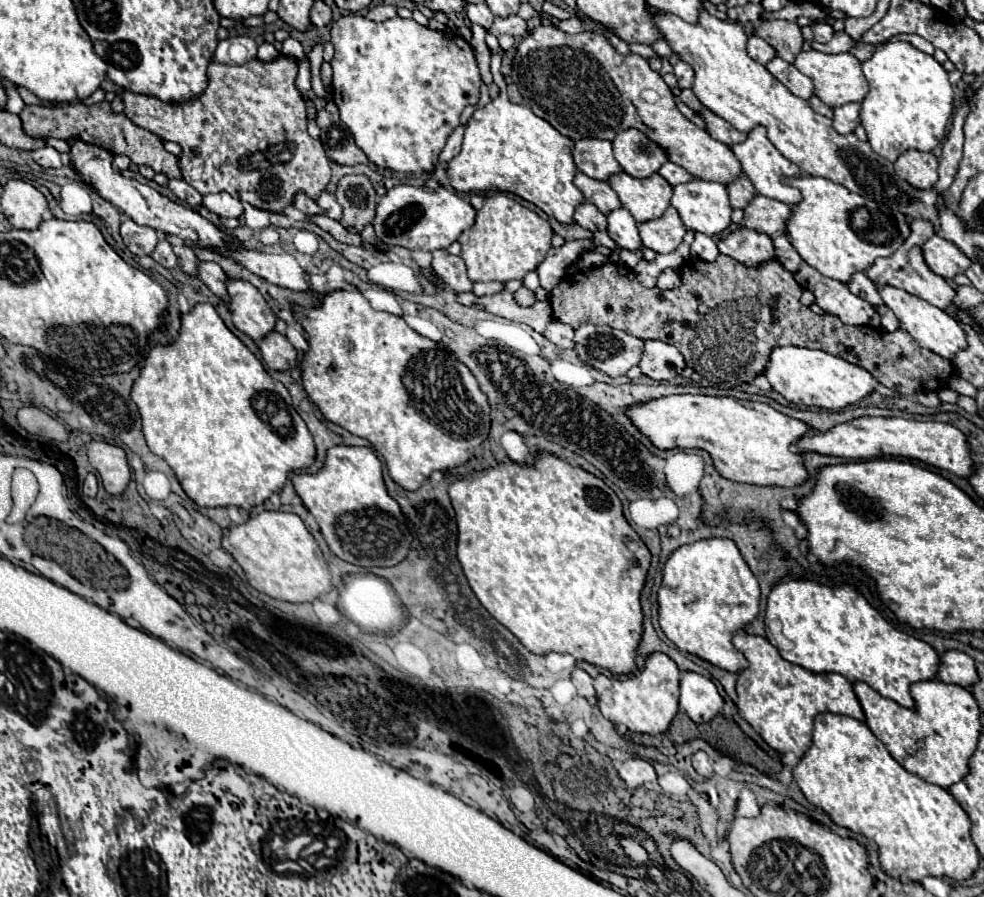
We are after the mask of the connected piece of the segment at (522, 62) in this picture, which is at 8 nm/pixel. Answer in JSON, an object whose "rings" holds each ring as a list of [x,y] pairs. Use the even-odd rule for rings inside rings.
{"rings":[[[537,25],[529,31],[527,37],[521,39],[517,45],[517,53],[513,57],[513,83],[523,95],[525,105],[541,119],[545,119],[549,125],[553,125],[561,135],[577,141],[585,137],[597,137],[613,141],[617,133],[625,129],[639,129],[645,133],[653,143],[657,143],[669,157],[669,161],[681,165],[685,171],[689,171],[693,177],[709,179],[727,185],[733,175],[741,175],[741,165],[737,163],[737,157],[729,147],[717,139],[713,139],[705,129],[699,129],[693,125],[679,109],[673,99],[671,89],[665,85],[659,73],[655,73],[649,63],[635,55],[621,55],[615,51],[615,47],[603,37],[595,33],[577,33],[569,35],[557,27]],[[645,93],[653,93],[655,99],[647,101]]]}

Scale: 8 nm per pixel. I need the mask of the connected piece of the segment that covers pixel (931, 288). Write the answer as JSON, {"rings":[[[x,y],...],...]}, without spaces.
{"rings":[[[917,221],[917,223],[913,223],[911,225],[911,235],[905,239],[905,243],[891,255],[891,257],[885,257],[885,259],[877,259],[867,271],[865,271],[865,275],[877,285],[877,287],[883,287],[883,285],[893,285],[893,287],[897,287],[897,289],[903,289],[903,291],[907,291],[907,293],[911,293],[911,295],[917,295],[917,297],[921,297],[921,299],[925,299],[925,301],[929,301],[931,305],[935,305],[935,307],[939,307],[939,309],[947,309],[947,307],[953,307],[953,309],[957,309],[955,305],[953,305],[953,297],[955,297],[955,289],[943,279],[943,277],[939,277],[939,275],[935,275],[927,265],[925,265],[925,261],[923,261],[923,255],[921,255],[921,243],[925,241],[925,239],[929,239],[929,235],[933,235],[935,233],[935,227],[931,225],[931,223],[925,223],[925,221]]]}

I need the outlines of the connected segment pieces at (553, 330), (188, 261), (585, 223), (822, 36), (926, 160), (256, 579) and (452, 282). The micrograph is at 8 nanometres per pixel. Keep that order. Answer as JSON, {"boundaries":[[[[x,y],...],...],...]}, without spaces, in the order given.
{"boundaries":[[[[553,319],[549,325],[551,327],[547,327],[543,333],[545,339],[549,339],[551,343],[555,343],[561,349],[573,349],[573,327],[569,327],[557,319]]],[[[173,245],[173,251],[175,255],[179,257],[179,263],[181,263],[181,269],[189,275],[197,275],[197,261],[195,261],[195,253],[191,247],[187,245]]],[[[581,203],[577,205],[575,209],[575,215],[573,215],[573,221],[579,223],[581,227],[589,229],[589,231],[595,231],[595,229],[605,229],[605,215],[591,203]]],[[[813,23],[813,37],[819,43],[829,43],[833,37],[833,29],[827,23]]],[[[909,149],[895,161],[895,171],[917,189],[931,189],[937,183],[937,165],[939,161],[933,153]]],[[[265,509],[259,515],[249,517],[243,525],[231,527],[229,533],[223,535],[223,549],[243,567],[249,583],[269,597],[303,603],[313,601],[331,589],[327,561],[313,535],[295,513]]],[[[439,249],[433,251],[433,261],[431,267],[435,269],[435,273],[457,293],[467,293],[473,289],[471,279],[467,277],[467,267],[463,263],[461,257],[449,255],[447,251]]]]}

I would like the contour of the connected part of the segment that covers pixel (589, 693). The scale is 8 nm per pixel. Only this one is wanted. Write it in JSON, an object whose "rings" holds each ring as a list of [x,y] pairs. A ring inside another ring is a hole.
{"rings":[[[577,667],[573,673],[571,673],[571,681],[577,689],[577,693],[585,699],[593,699],[595,697],[595,689],[593,689],[593,677],[587,675],[581,667]]]}

